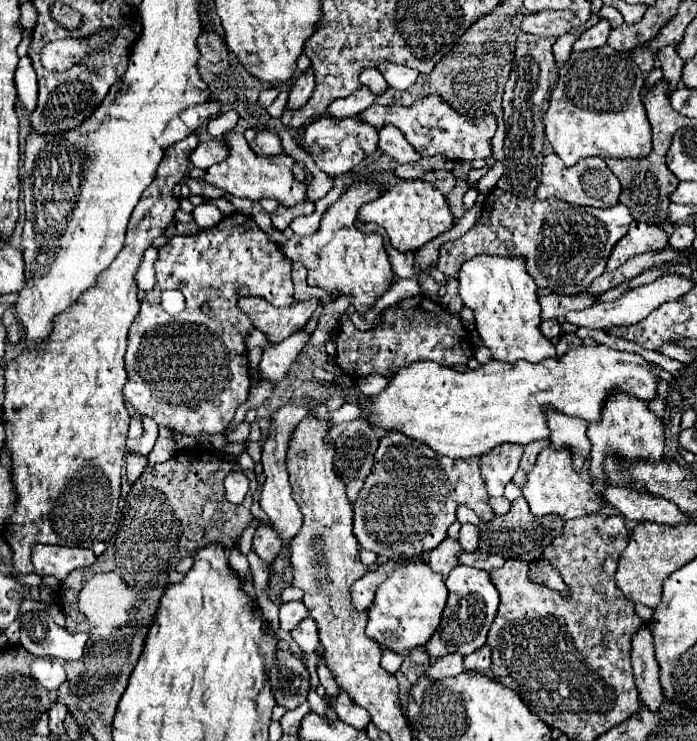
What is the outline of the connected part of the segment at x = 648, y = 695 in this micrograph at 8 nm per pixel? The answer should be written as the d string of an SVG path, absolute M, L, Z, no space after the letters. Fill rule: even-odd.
M645 623L633 635L631 663L633 663L635 683L637 683L641 701L651 711L657 711L663 701L663 693L661 693L661 683L659 683L657 659L653 653L653 633L649 633L649 627Z

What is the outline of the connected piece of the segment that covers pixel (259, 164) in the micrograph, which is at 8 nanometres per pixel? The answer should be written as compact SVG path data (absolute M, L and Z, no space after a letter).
M229 133L227 145L229 145L229 157L225 161L211 165L209 169L191 169L191 177L203 177L207 183L221 187L235 197L243 197L251 201L269 197L285 207L295 207L307 201L307 187L301 181L297 181L291 171L295 165L295 159L291 159L285 153L275 157L255 157L241 133Z

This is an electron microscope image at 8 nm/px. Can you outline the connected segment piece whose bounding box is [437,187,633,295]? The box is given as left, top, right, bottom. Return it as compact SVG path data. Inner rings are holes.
M495 187L487 195L481 217L473 229L455 241L443 243L437 267L445 275L457 277L461 263L479 253L521 255L527 261L529 275L539 287L549 287L557 295L573 295L603 275L613 245L629 231L631 223L633 217L623 203L609 209L593 209L569 205L561 199L539 201L531 197L517 201L515 195Z

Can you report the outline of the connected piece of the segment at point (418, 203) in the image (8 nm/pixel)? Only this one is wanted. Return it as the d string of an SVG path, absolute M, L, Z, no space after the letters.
M421 179L401 181L393 185L387 193L383 193L379 199L365 203L359 209L359 219L365 223L381 225L387 231L389 243L399 251L419 249L427 241L435 239L437 235L453 227L453 215L445 195L437 187L433 187L429 181L421 181Z

